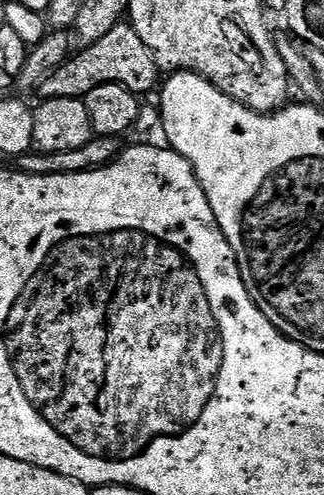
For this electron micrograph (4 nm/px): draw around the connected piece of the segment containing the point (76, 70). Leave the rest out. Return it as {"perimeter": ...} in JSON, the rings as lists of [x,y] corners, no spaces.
{"perimeter":[[[122,22],[113,27],[111,34],[107,34],[89,48],[78,51],[64,65],[50,72],[40,84],[39,92],[45,98],[83,98],[91,90],[95,90],[95,86],[124,84],[131,91],[144,94],[156,86],[157,75],[158,66],[147,46],[143,46],[143,38],[139,38],[132,24]]]}

